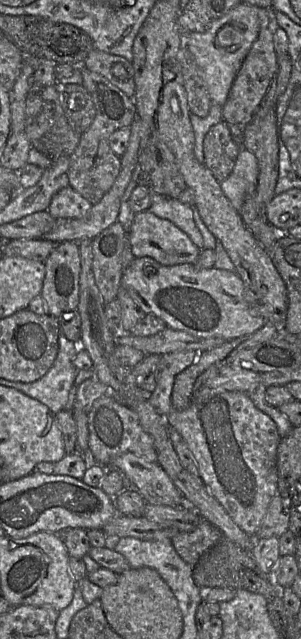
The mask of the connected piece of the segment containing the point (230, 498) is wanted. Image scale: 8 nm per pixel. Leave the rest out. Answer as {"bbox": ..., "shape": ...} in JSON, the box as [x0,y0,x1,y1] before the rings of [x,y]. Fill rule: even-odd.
{"bbox":[150,351,281,538],"shape":[[[197,351],[162,355],[150,403],[165,418],[168,427],[180,433],[196,461],[199,477],[234,523],[251,538],[257,534],[270,502],[278,494],[277,450],[281,441],[276,423],[259,410],[243,392],[202,387],[186,408],[175,410],[171,394],[176,376],[192,365]]]}

